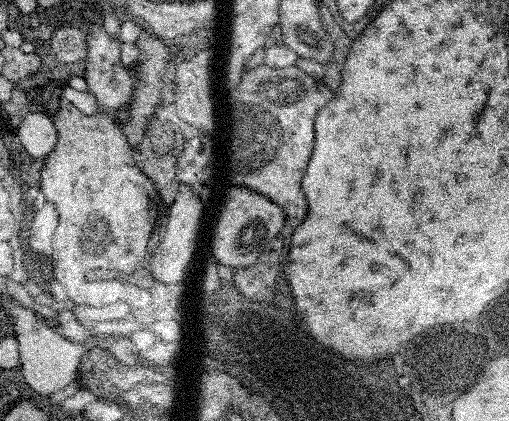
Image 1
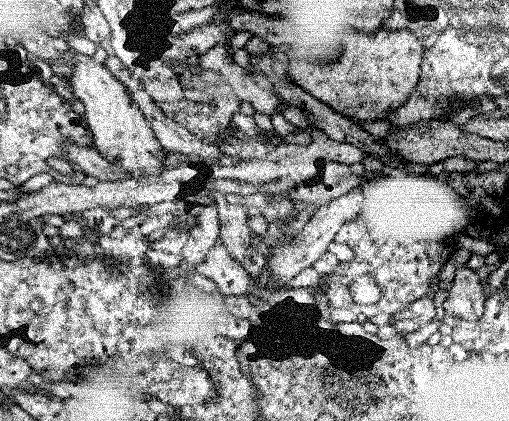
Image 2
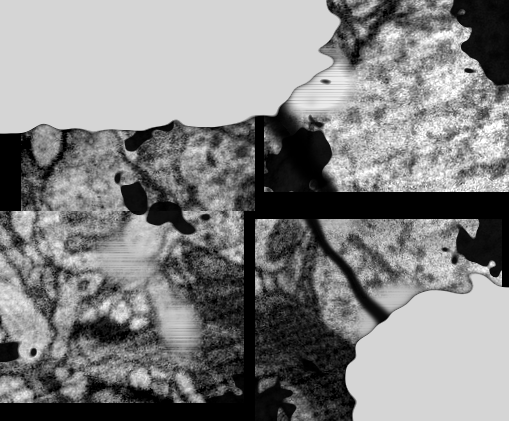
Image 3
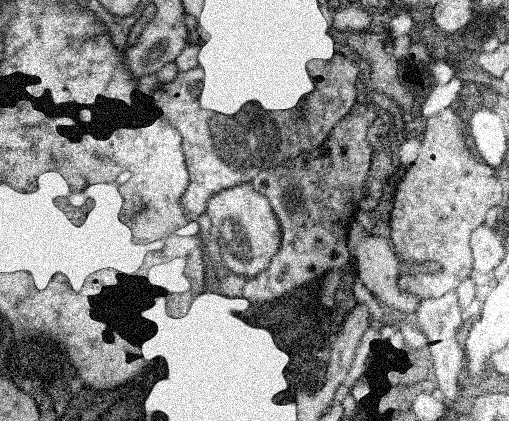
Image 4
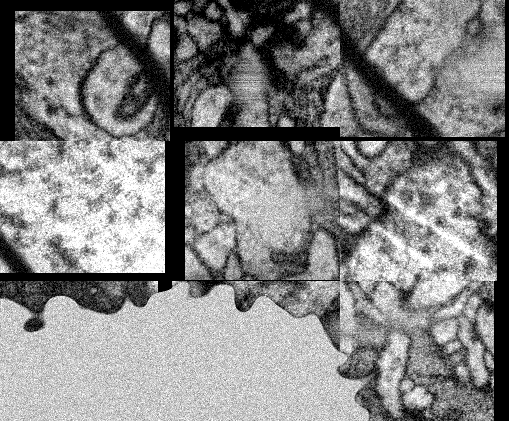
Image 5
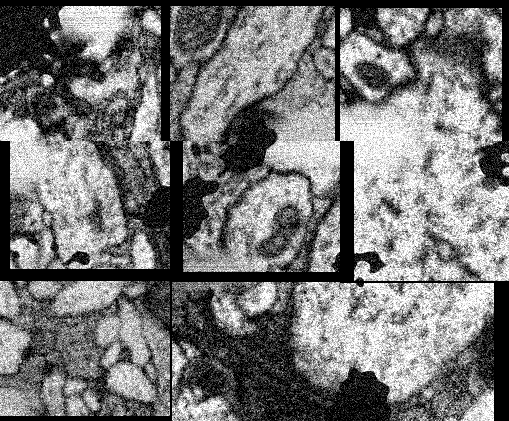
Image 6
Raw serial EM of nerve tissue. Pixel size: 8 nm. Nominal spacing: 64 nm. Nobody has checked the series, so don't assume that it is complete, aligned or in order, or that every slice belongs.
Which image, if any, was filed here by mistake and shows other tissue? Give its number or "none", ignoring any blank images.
2

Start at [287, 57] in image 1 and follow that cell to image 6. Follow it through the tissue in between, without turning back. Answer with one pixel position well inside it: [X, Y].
[326, 62]

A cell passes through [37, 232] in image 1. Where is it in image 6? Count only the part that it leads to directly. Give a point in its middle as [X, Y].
[24, 248]

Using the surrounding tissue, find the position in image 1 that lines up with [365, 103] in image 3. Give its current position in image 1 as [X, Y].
[364, 106]

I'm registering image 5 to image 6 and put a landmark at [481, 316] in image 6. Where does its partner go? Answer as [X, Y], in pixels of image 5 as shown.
[318, 307]

